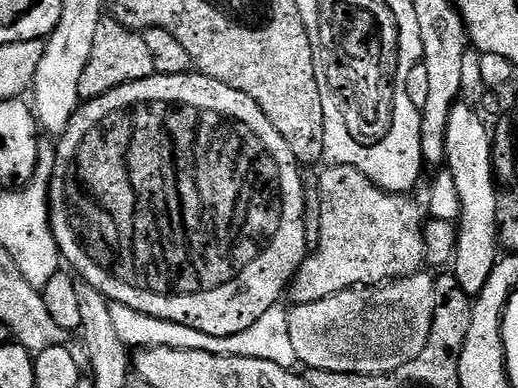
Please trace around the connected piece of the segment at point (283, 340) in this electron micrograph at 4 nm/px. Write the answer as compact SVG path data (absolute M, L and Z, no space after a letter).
M111 305L112 324L116 327L116 334L120 336L122 343L128 348L180 348L181 350L199 350L200 352L212 352L213 354L223 354L224 356L244 356L245 358L255 358L256 360L272 360L276 364L287 368L294 368L299 365L296 356L296 348L292 348L292 336L288 332L288 313L281 305L268 308L252 328L244 328L244 332L236 332L236 336L208 336L204 332L196 332L196 328L188 328L184 324L176 324L168 320L153 318L147 314L136 312L136 308L127 306Z

